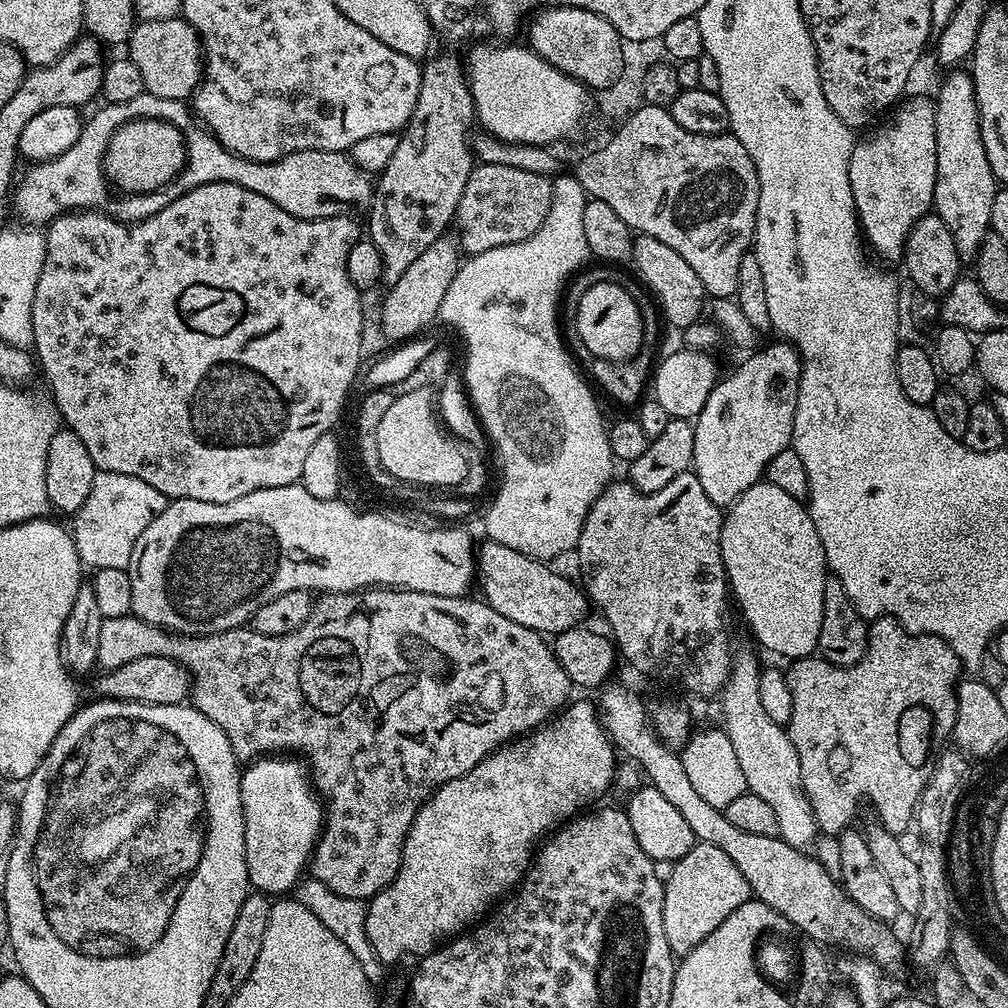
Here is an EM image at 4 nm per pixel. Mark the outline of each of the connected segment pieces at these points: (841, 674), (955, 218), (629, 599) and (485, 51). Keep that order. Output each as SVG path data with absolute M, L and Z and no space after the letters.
M880 616L877 620L868 624L868 645L866 654L854 666L834 666L826 662L823 656L813 654L804 656L800 660L791 661L787 665L786 675L790 686L790 698L794 702L794 710L790 714L786 725L790 742L794 742L794 750L798 750L798 766L802 766L802 786L806 790L806 798L810 798L810 806L814 810L817 829L823 835L839 837L845 828L853 823L856 816L856 807L863 800L872 803L874 811L880 815L879 823L888 832L904 834L904 831L911 829L914 824L916 814L916 803L920 801L920 795L924 787L928 785L928 780L932 776L932 771L936 765L936 760L940 753L945 751L947 741L954 730L956 721L956 685L962 679L962 665L958 654L942 638L937 636L917 636L915 632L908 632L892 616Z
M952 70L934 93L936 106L936 181L932 208L946 222L954 237L961 261L975 261L978 250L990 230L990 209L998 181L987 161L982 134L979 132L978 102L972 75L968 70Z
M692 470L678 474L678 478L674 478L674 482L662 486L662 490L657 492L640 492L631 482L623 483L613 482L609 484L586 514L582 534L574 549L574 556L580 559L580 572L584 575L582 587L587 592L595 611L597 608L604 615L604 620L608 623L609 628L607 628L607 631L610 633L619 655L623 659L624 656L628 659L630 667L637 668L642 675L649 676L652 680L669 680L672 684L681 684L686 691L693 692L696 696L713 695L712 697L715 697L728 680L734 655L732 640L728 637L728 620L724 617L728 612L728 604L730 608L730 589L728 575L724 573L722 550L720 549L721 505L710 502L710 498L706 498L706 490L702 490L702 482L698 482L695 471Z
M476 44L466 56L468 88L472 91L472 101L476 107L475 119L483 131L496 136L508 144L555 145L555 140L572 136L588 120L592 112L593 93L585 84L570 78L562 70L550 66L531 47L520 44Z

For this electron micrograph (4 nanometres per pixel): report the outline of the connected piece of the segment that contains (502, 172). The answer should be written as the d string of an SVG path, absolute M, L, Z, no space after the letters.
M477 163L466 182L466 190L462 190L454 217L454 232L456 228L461 253L477 256L486 250L530 238L546 220L552 201L552 186L549 177L530 170Z

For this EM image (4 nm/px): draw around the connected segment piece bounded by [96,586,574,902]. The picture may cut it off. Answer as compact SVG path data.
M379 586L362 588L359 592L329 592L321 595L313 603L311 618L302 622L298 630L285 636L258 634L251 626L231 628L209 636L182 636L178 632L168 632L165 628L159 628L129 614L122 618L104 619L102 631L98 633L96 663L101 669L104 667L104 670L111 670L126 666L126 662L134 662L134 658L147 656L170 658L188 672L191 707L206 714L210 722L214 722L224 731L237 761L251 762L267 757L269 754L295 754L307 761L310 765L312 787L327 801L324 826L320 839L312 850L311 879L320 880L322 886L330 886L330 890L334 890L336 896L367 902L386 886L390 886L390 882L398 874L406 834L420 807L427 800L432 799L433 792L437 792L446 782L454 778L462 778L462 774L474 770L474 766L478 766L482 758L495 752L500 745L531 733L541 724L551 720L569 703L573 695L571 694L574 692L572 680L566 674L562 662L558 662L551 643L541 633L530 630L526 626L518 626L518 622L510 622L510 618L502 618L502 614L498 614L498 610L484 603L483 599L472 599L462 596L422 594L405 588Z

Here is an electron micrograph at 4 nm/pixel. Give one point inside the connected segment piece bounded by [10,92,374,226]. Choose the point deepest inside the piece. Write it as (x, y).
(311, 184)

